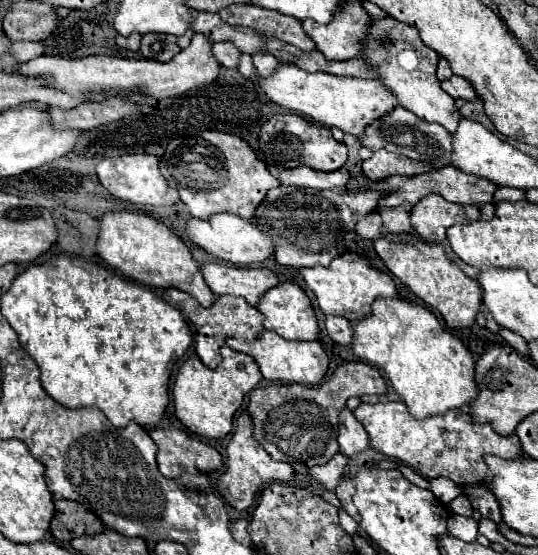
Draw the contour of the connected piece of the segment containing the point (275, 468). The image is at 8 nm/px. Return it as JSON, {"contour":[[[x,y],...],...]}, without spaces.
{"contour":[[[241,413],[235,421],[235,433],[227,445],[227,471],[223,473],[219,487],[223,497],[227,499],[227,503],[231,507],[235,507],[237,511],[245,511],[253,505],[255,495],[259,493],[259,489],[263,489],[265,485],[271,485],[275,481],[291,481],[293,479],[293,467],[289,463],[281,463],[275,461],[273,457],[269,457],[269,453],[263,449],[263,445],[253,437],[253,421],[249,413]]]}

